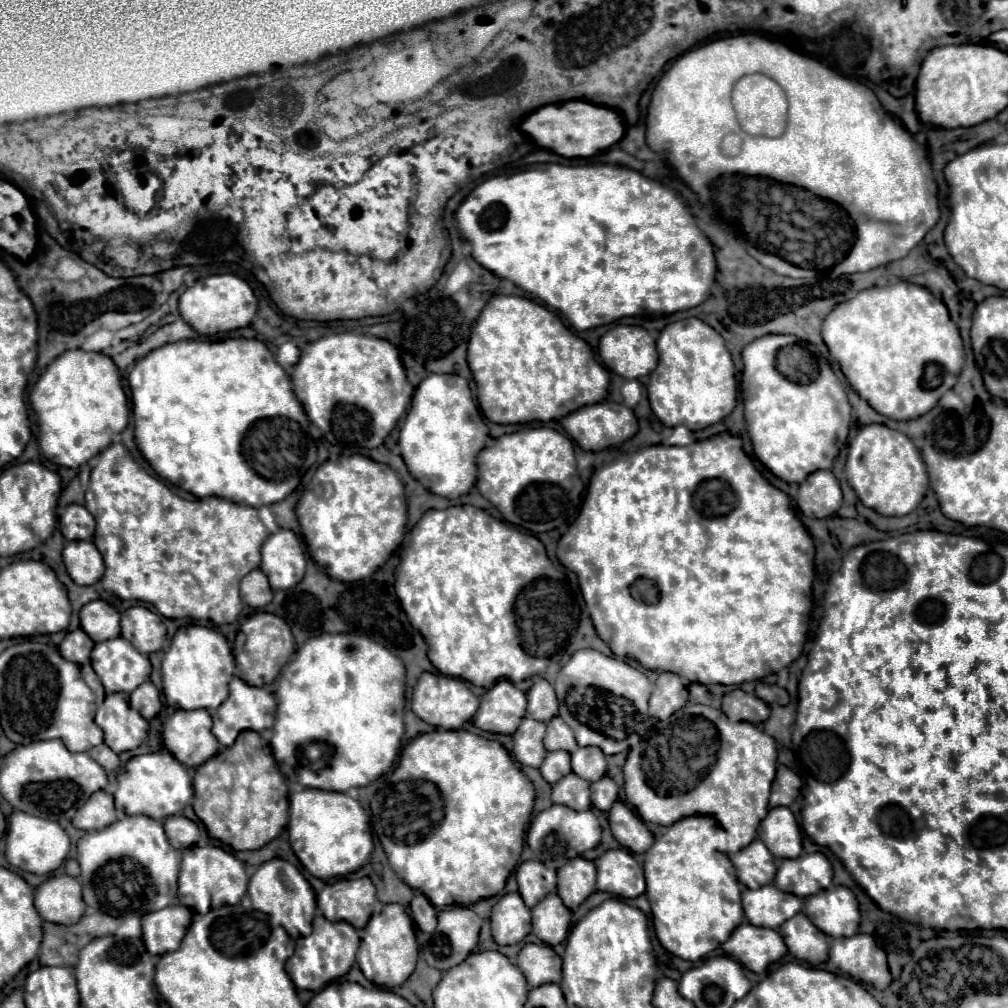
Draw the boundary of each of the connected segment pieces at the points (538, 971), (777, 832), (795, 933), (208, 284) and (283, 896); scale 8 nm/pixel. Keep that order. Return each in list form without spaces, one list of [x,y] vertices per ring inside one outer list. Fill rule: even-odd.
[[[525,944],[517,956],[517,966],[533,988],[549,982],[561,982],[561,958],[551,946]]]
[[[785,806],[769,810],[767,818],[757,828],[757,838],[765,840],[765,846],[777,858],[797,858],[803,850],[799,824]]]
[[[795,914],[779,928],[789,952],[809,964],[821,964],[827,960],[829,940],[813,922],[803,914]]]
[[[215,274],[197,280],[179,296],[179,312],[183,320],[199,334],[229,332],[249,326],[257,312],[257,298],[247,282],[233,274]]]
[[[273,858],[269,862],[263,862],[257,868],[257,872],[251,876],[247,894],[251,898],[253,910],[265,912],[269,916],[268,922],[271,926],[282,926],[295,939],[298,936],[309,936],[312,933],[312,922],[317,906],[315,893],[311,884],[303,878],[303,874],[287,860]],[[293,906],[298,906],[296,917],[292,914]]]

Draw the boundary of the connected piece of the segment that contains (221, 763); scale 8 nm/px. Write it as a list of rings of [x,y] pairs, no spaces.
[[[245,730],[239,734],[233,746],[225,748],[205,764],[201,764],[193,776],[193,790],[195,790],[195,814],[201,818],[201,822],[207,826],[209,836],[229,844],[233,850],[257,850],[277,838],[281,830],[287,824],[289,818],[289,796],[287,796],[287,784],[281,776],[271,746],[251,730]]]

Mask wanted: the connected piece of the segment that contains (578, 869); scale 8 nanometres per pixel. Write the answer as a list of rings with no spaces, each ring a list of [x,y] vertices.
[[[581,856],[557,870],[557,894],[569,910],[577,910],[595,892],[595,864]]]

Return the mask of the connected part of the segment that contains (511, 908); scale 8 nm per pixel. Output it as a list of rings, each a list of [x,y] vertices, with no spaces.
[[[517,892],[505,894],[491,912],[493,940],[499,946],[517,944],[531,932],[531,910]]]

